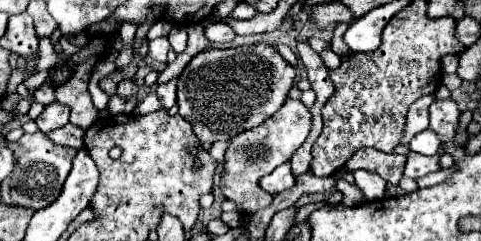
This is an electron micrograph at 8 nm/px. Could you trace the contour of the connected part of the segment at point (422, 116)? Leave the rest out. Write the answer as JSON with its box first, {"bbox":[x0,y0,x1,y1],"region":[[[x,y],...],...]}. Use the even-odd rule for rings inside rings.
{"bbox":[402,95,436,145],"region":[[[426,95],[426,97],[420,97],[414,105],[410,105],[410,111],[408,111],[408,117],[406,117],[406,131],[404,131],[404,141],[402,145],[408,145],[410,139],[424,131],[428,127],[428,107],[436,101],[434,95]]]}

